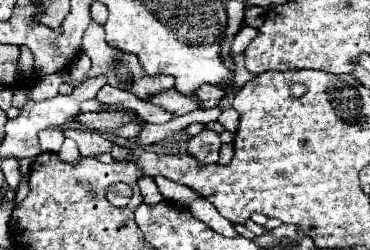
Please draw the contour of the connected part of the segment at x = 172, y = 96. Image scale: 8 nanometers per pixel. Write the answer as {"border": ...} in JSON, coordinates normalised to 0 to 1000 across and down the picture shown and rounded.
{"border":[[[457,360],[457,368],[441,368],[435,384],[414,384],[408,416],[430,416],[446,440],[468,448],[473,464],[495,464],[495,456],[511,456],[511,448],[543,432],[543,400],[527,376],[495,384],[478,360]]]}

